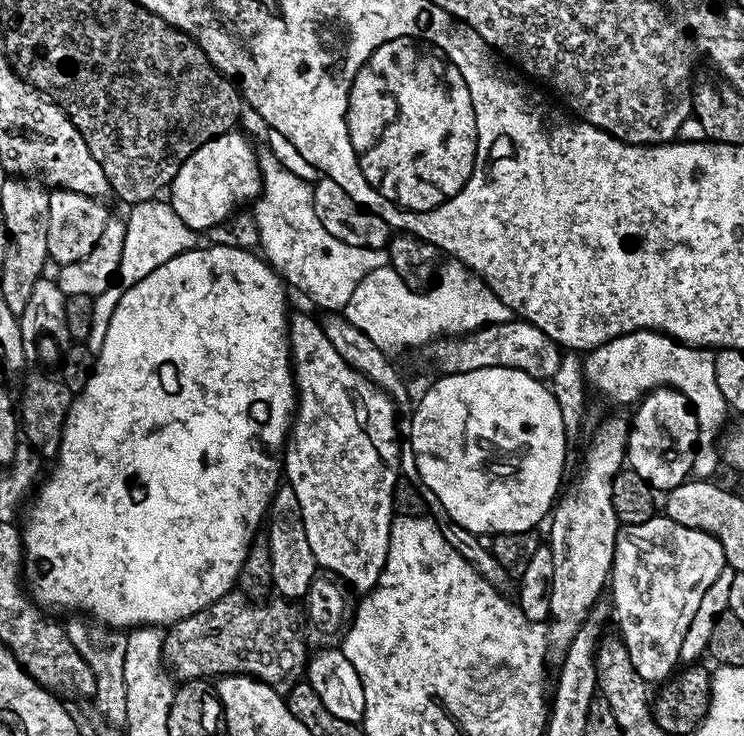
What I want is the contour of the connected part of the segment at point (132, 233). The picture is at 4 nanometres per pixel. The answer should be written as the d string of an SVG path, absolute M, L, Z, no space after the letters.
M157 198L147 200L141 204L133 204L127 209L128 216L124 220L126 238L122 246L122 262L118 273L118 280L121 285L137 284L146 278L146 274L154 274L162 262L170 262L178 254L188 252L197 247L198 233L178 214L174 214L171 203L167 199Z

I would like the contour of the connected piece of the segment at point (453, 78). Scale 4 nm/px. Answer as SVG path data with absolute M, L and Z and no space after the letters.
M415 36L394 38L390 42L378 46L378 50L374 50L374 54L370 54L370 58L358 70L348 95L348 137L354 146L354 154L358 158L362 174L366 174L366 182L370 182L370 186L374 186L374 190L378 190L378 194L382 194L382 198L394 202L400 208L407 208L409 212L425 212L431 208L437 208L442 202L446 202L451 196L458 194L462 190L462 186L466 186L476 165L478 126L474 118L474 102L470 102L470 90L466 86L458 66L451 64L444 53L433 48L431 44L418 42Z

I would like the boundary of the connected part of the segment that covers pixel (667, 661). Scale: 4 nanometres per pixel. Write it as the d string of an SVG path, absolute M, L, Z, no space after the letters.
M657 514L641 524L625 524L620 529L614 550L610 592L612 588L612 608L616 611L618 635L623 640L634 670L644 680L663 682L673 675L680 664L682 638L702 602L706 590L710 590L714 578L725 568L722 542L709 532L694 530L690 526L678 526L670 517Z

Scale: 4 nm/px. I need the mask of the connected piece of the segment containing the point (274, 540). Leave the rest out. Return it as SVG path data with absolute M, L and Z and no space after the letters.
M287 482L281 483L276 489L272 504L266 513L266 532L267 528L270 584L280 591L277 593L283 599L299 601L306 596L313 580L318 576L318 565L314 550L310 550L310 541L306 539L306 526L302 526L302 506L298 506L298 494L294 494Z

